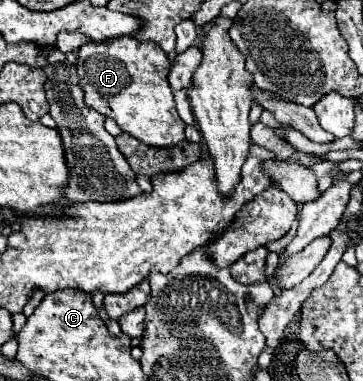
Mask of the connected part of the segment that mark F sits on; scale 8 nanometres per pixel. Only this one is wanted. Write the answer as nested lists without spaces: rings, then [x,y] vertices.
[[[133,36],[89,42],[79,48],[75,68],[81,78],[79,86],[85,92],[85,104],[113,118],[123,132],[157,148],[175,146],[185,138],[185,122],[177,114],[167,82],[171,62],[155,42],[143,42]]]

